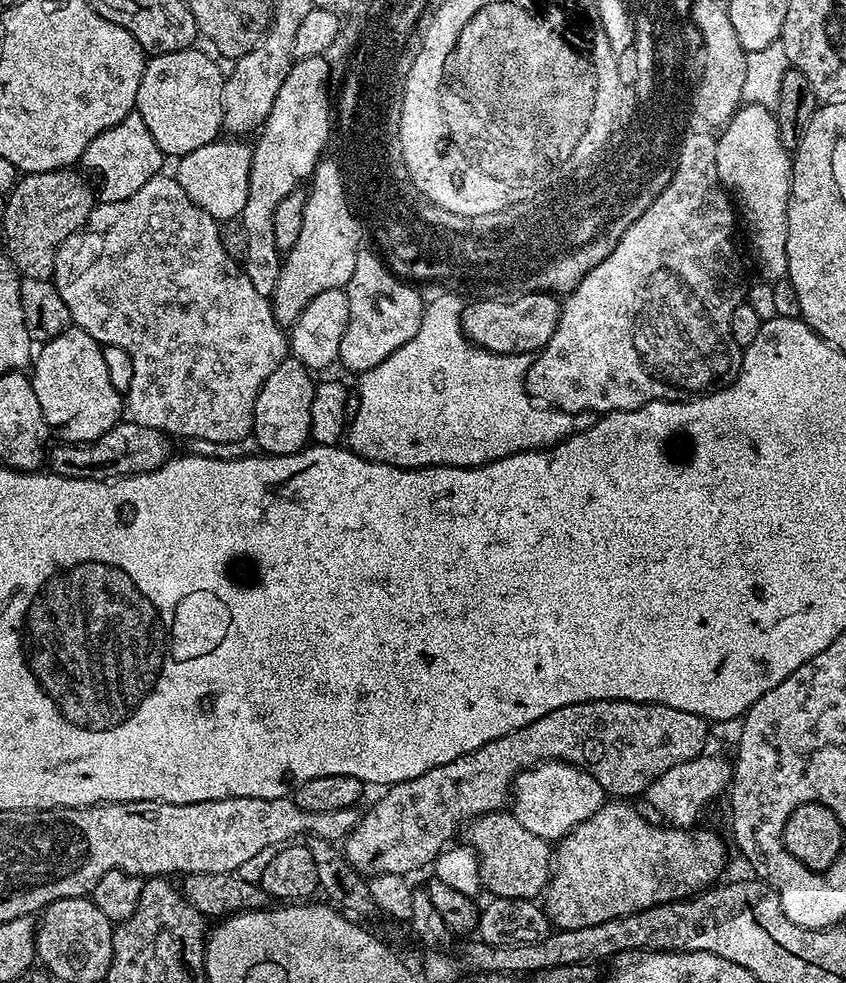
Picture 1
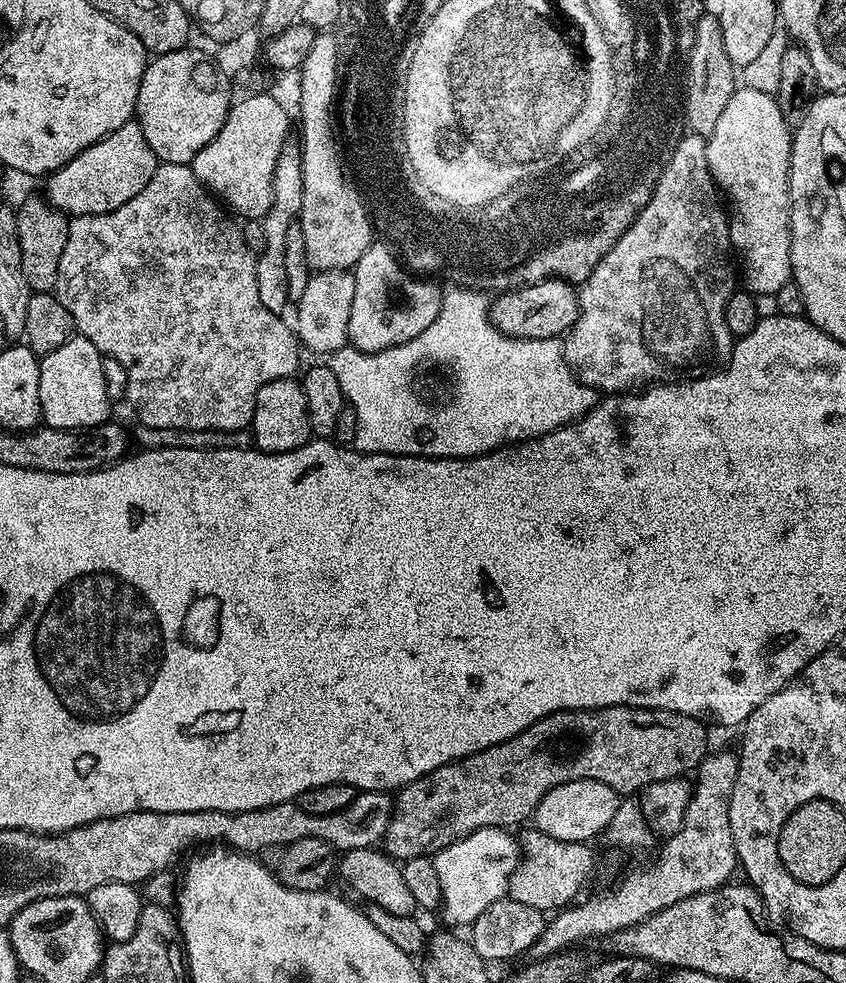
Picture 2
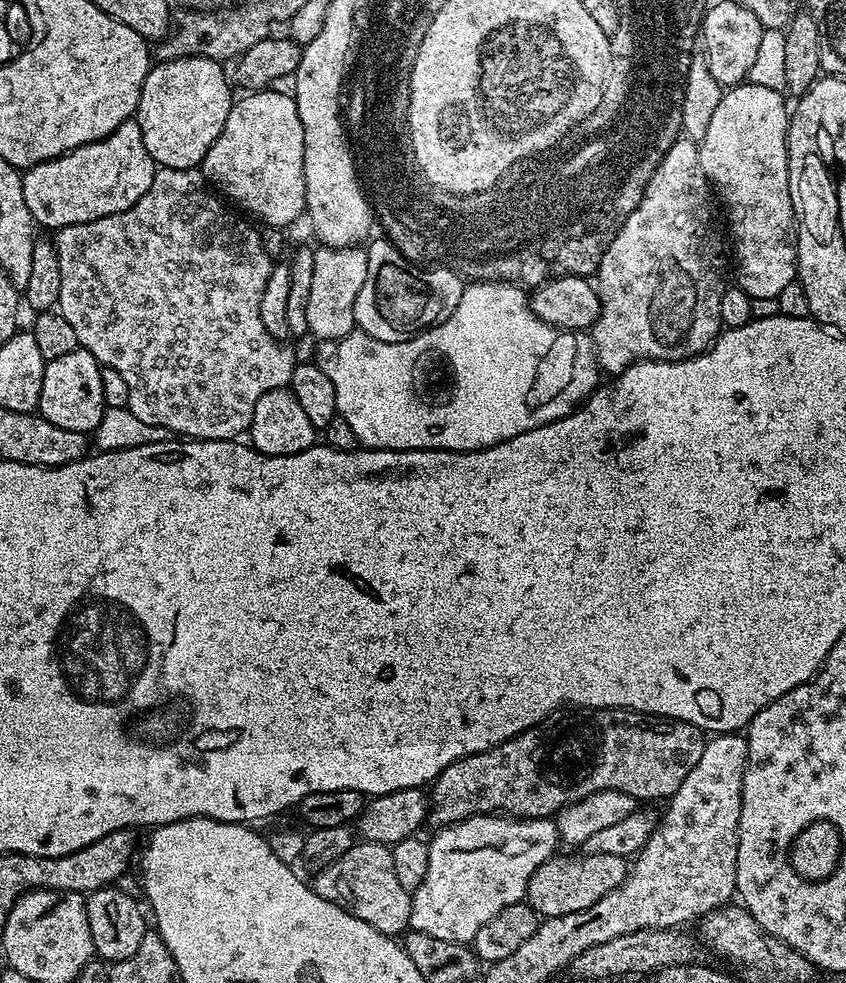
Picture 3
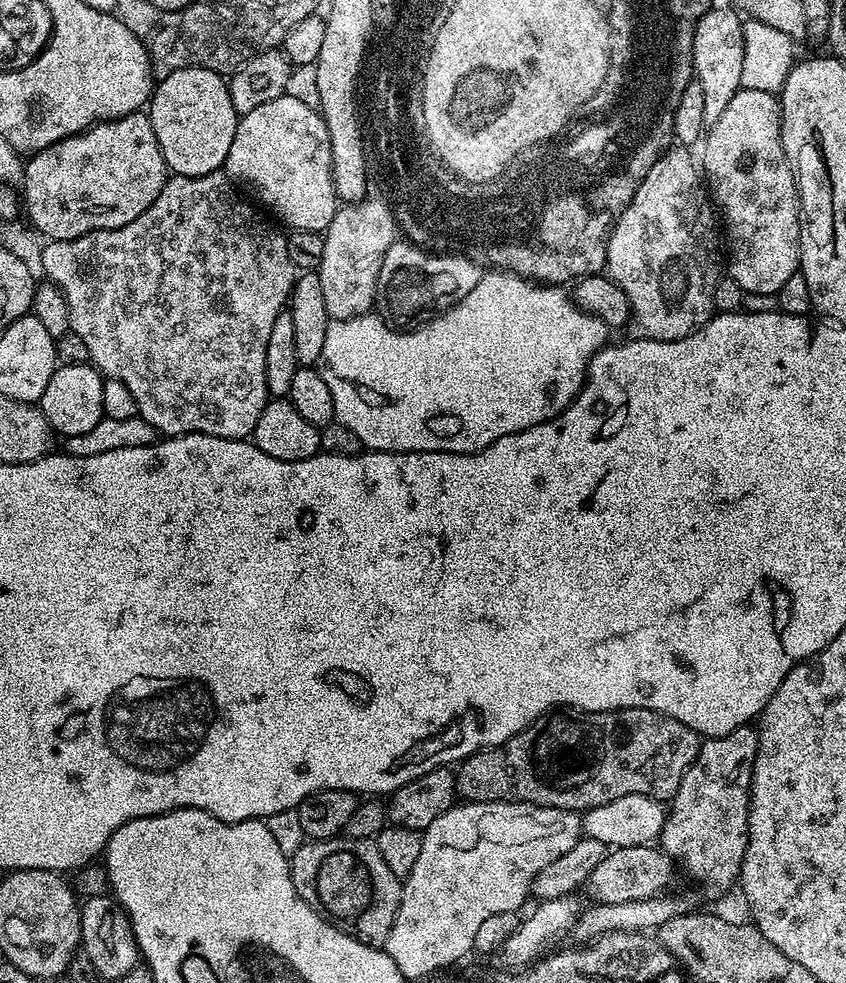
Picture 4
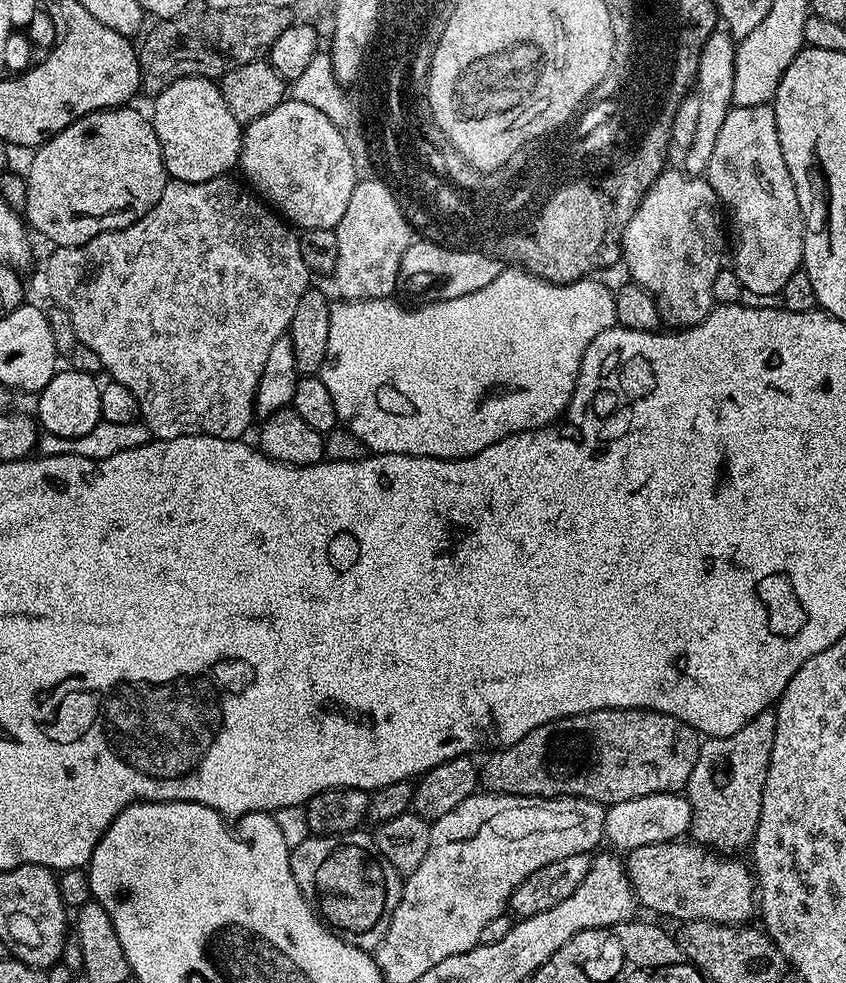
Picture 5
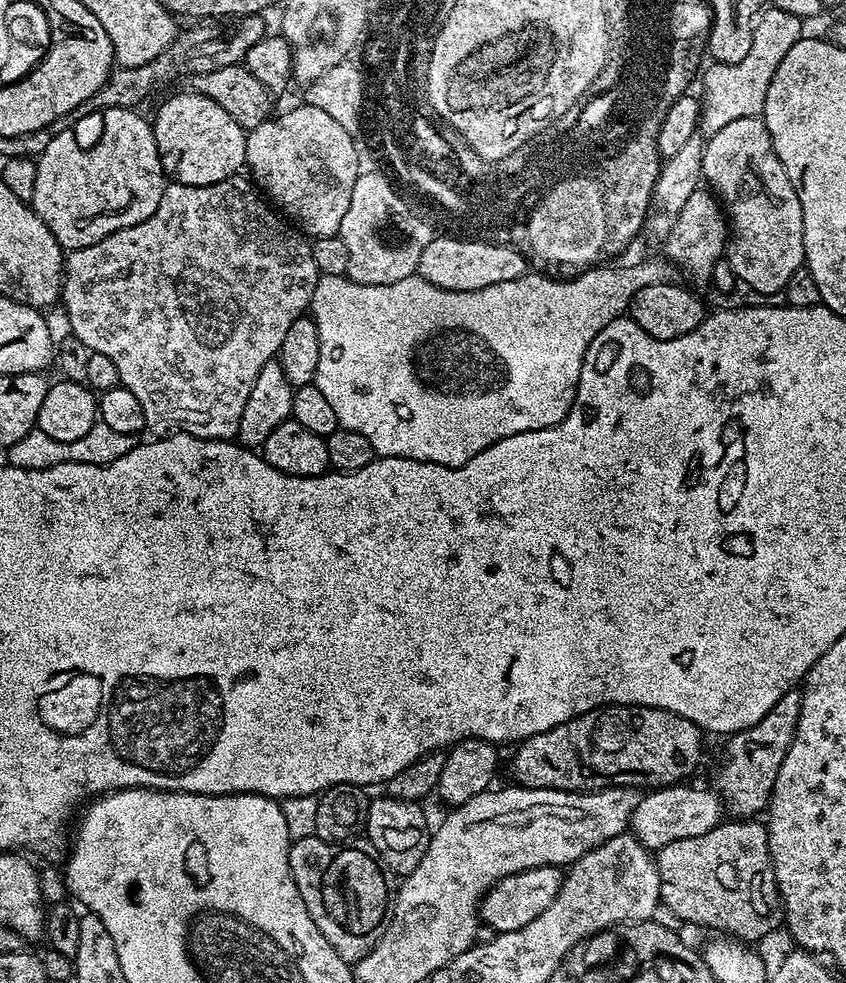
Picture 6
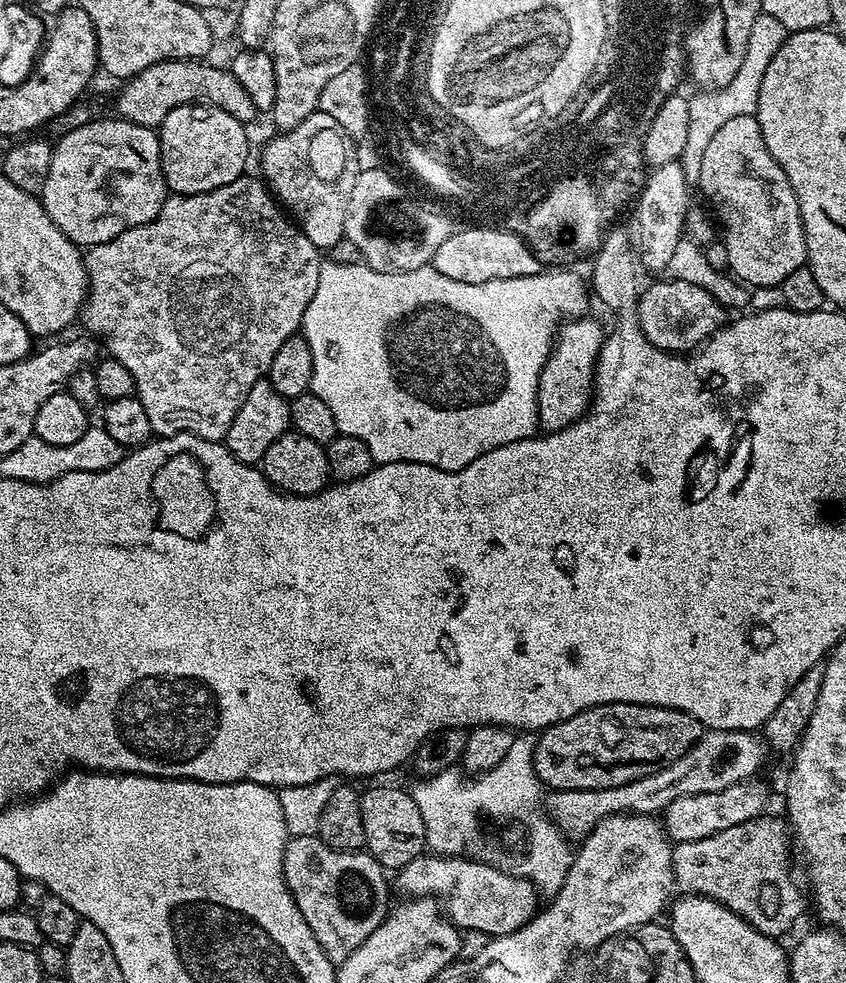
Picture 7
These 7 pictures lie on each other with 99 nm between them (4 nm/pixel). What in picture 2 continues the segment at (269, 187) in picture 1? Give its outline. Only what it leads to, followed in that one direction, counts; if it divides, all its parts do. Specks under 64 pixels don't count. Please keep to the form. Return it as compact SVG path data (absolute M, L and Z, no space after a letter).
M295 143L284 146L280 161L276 163L276 178L272 205L262 218L266 248L256 257L256 281L258 282L258 299L266 310L277 314L283 313L284 307L290 304L286 290L286 233L290 226L297 223L302 210L302 166L300 165L300 149Z

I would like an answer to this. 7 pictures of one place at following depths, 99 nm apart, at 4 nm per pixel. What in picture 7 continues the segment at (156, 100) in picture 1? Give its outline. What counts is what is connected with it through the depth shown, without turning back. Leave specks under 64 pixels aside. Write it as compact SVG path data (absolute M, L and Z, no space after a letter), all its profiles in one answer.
M183 104L170 110L158 129L165 185L173 193L189 196L226 186L245 175L248 136L244 132L245 125L213 104Z

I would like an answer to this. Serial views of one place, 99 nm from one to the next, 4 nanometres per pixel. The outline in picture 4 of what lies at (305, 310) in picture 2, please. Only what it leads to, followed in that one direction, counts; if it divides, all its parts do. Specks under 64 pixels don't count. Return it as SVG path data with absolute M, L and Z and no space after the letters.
M365 198L337 207L330 226L323 233L321 264L322 298L332 320L349 320L365 315L373 307L376 283L386 250L397 243L398 229L392 209L383 199Z

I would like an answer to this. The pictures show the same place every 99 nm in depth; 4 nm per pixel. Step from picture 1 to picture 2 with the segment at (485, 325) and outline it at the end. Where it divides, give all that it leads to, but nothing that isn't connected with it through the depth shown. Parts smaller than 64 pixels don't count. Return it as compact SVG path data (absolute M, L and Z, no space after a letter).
M543 280L513 292L497 295L490 304L490 319L498 331L527 340L554 340L572 331L580 313L577 289L567 280Z

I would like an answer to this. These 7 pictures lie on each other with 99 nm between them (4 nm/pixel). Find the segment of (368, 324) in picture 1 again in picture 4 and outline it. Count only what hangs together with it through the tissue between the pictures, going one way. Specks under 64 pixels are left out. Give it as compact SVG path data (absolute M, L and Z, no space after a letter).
M397 242L386 250L386 258L382 258L374 308L397 330L418 328L466 298L466 294L478 286L481 275L481 265L465 256L433 254L411 242Z

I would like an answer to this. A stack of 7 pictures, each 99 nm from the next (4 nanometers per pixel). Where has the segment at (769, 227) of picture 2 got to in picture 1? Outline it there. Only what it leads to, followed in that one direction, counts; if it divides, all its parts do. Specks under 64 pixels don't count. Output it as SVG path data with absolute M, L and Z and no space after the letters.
M745 103L716 136L716 169L725 192L734 201L739 219L748 227L748 240L756 247L756 260L765 281L788 275L786 234L792 189L792 156L782 142L775 111L763 104Z

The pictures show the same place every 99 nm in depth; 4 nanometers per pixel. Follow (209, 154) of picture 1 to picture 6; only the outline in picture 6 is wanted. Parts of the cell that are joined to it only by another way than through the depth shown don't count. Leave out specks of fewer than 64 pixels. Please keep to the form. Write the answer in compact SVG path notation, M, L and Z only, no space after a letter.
M305 102L299 106L300 108L292 108L289 112L282 113L280 117L277 115L262 122L262 126L247 133L248 141L244 151L246 168L255 187L289 221L295 222L301 233L312 238L335 236L342 226L342 218L346 218L354 182L362 171L360 152L356 149L354 136L347 133L325 110L316 109Z

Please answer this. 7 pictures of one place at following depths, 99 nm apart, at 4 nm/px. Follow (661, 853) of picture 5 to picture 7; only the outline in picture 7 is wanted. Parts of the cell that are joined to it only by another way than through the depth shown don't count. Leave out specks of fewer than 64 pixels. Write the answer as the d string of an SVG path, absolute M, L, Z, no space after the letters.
M756 816L750 822L730 826L730 830L718 830L710 838L676 844L672 849L672 878L681 893L721 904L762 935L780 938L803 914L806 896L800 893L788 865L790 829L783 819L771 820L770 816Z

